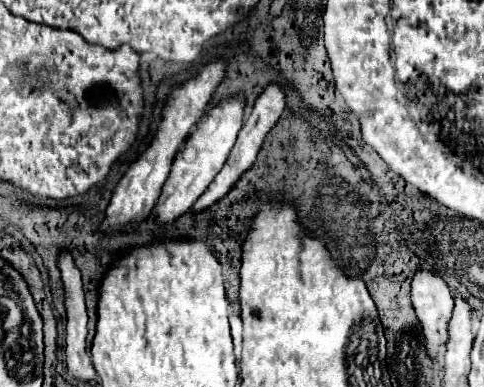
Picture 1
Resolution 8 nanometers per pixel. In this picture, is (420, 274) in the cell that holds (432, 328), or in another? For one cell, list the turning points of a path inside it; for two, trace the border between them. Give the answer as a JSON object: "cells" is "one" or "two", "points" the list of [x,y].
{"cells":"one","points":[[439,300]]}

